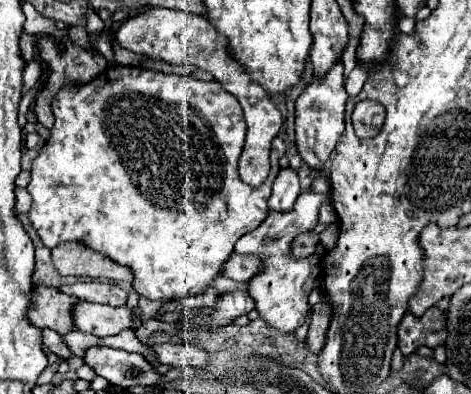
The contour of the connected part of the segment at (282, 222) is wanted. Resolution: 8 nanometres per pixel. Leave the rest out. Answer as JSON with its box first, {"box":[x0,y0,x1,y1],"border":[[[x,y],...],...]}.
{"box":[237,190,323,334],"border":[[[311,190],[301,192],[295,200],[295,206],[291,212],[269,212],[269,216],[249,234],[245,234],[237,244],[237,254],[257,254],[267,260],[267,272],[263,276],[257,276],[255,280],[249,280],[249,294],[255,300],[255,310],[259,316],[267,322],[269,328],[277,332],[291,334],[299,326],[305,324],[309,314],[309,294],[313,290],[315,276],[319,274],[317,258],[307,260],[293,260],[289,256],[291,238],[309,232],[317,224],[319,206],[323,204],[323,194],[313,194]]]}

